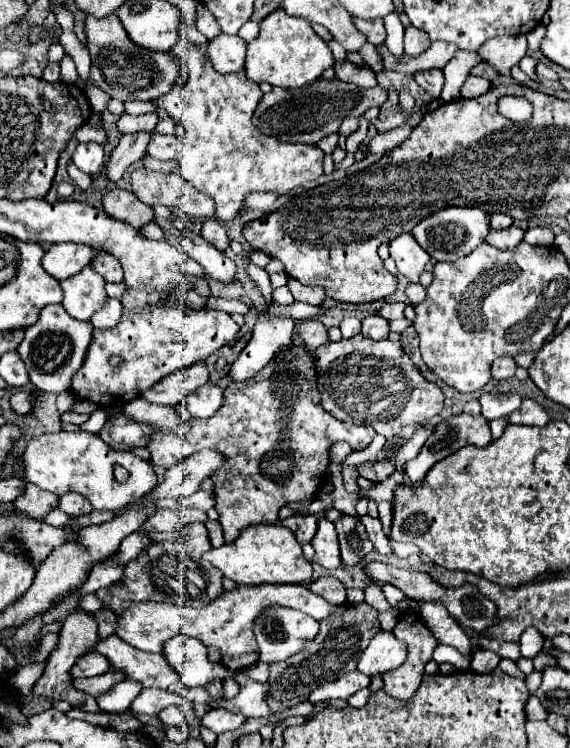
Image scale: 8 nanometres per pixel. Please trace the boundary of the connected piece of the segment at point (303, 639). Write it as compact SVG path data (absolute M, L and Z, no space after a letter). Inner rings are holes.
M273 605L263 609L259 617L253 621L253 633L259 643L259 659L263 663L273 663L273 661L283 661L285 657L291 657L301 649L301 645L311 641L319 633L319 621L297 609Z

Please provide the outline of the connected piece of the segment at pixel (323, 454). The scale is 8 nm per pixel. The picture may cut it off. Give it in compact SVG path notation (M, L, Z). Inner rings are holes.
M297 341L289 345L285 351L281 351L279 357L267 363L255 377L243 383L227 385L221 409L209 419L181 421L173 407L147 403L143 397L125 403L123 413L129 419L155 429L147 443L147 449L151 453L151 463L157 467L169 469L173 463L179 463L181 459L201 449L213 449L225 457L225 465L211 475L215 483L215 509L219 511L219 523L223 527L225 543L235 541L245 527L259 523L275 523L277 513L283 505L305 503L315 499L323 481L327 479L329 449L333 443L345 441L351 445L353 451L363 451L375 437L375 429L371 425L341 423L321 407L321 395L317 389L317 365L313 353Z

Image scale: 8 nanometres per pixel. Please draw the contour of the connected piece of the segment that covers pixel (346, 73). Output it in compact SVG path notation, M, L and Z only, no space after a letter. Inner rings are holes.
M337 61L335 63L335 73L345 83L353 83L353 85L359 85L359 87L375 87L377 85L375 73L367 65L359 67L359 65L353 65L349 61L345 61L345 63Z

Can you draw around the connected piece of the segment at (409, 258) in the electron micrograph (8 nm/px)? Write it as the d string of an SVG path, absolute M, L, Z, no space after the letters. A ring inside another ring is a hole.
M401 233L397 235L391 243L391 257L397 263L397 269L413 283L419 281L419 275L425 271L429 263L429 255L421 245L415 241L411 233Z

